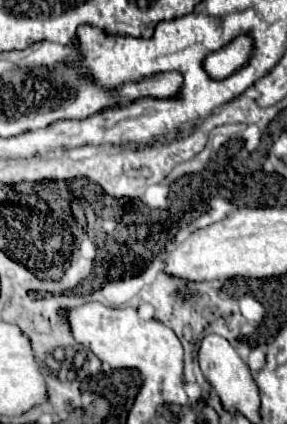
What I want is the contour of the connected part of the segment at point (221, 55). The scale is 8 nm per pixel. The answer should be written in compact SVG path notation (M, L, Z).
M240 34L230 44L208 54L204 58L204 70L216 82L226 80L234 72L244 68L250 62L252 54L254 54L254 40L248 34Z

